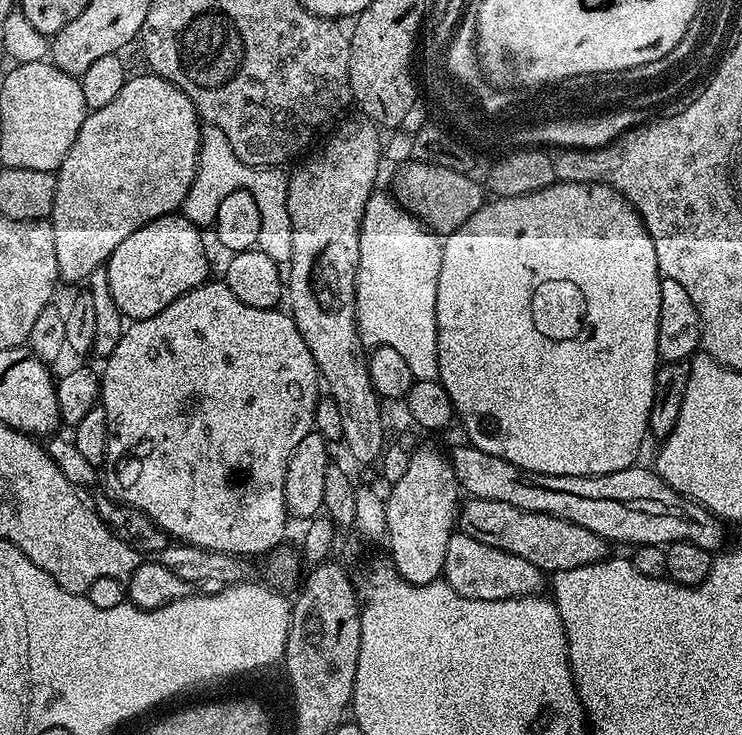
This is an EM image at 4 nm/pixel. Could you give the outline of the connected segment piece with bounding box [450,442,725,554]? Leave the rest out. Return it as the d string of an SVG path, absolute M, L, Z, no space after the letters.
M463 443L450 452L450 459L457 485L471 499L486 498L490 502L507 502L510 506L518 506L518 510L557 516L566 522L574 522L574 526L586 526L586 530L594 530L594 534L598 534L603 540L609 542L617 540L620 544L628 544L627 546L638 544L667 546L678 542L690 542L694 546L702 546L702 550L713 554L719 553L725 547L725 525L717 520L716 515L705 508L699 499L683 496L679 490L671 488L651 467L633 466L605 476L538 474L530 470L522 470L497 456L486 454L481 448L472 447L471 443Z

